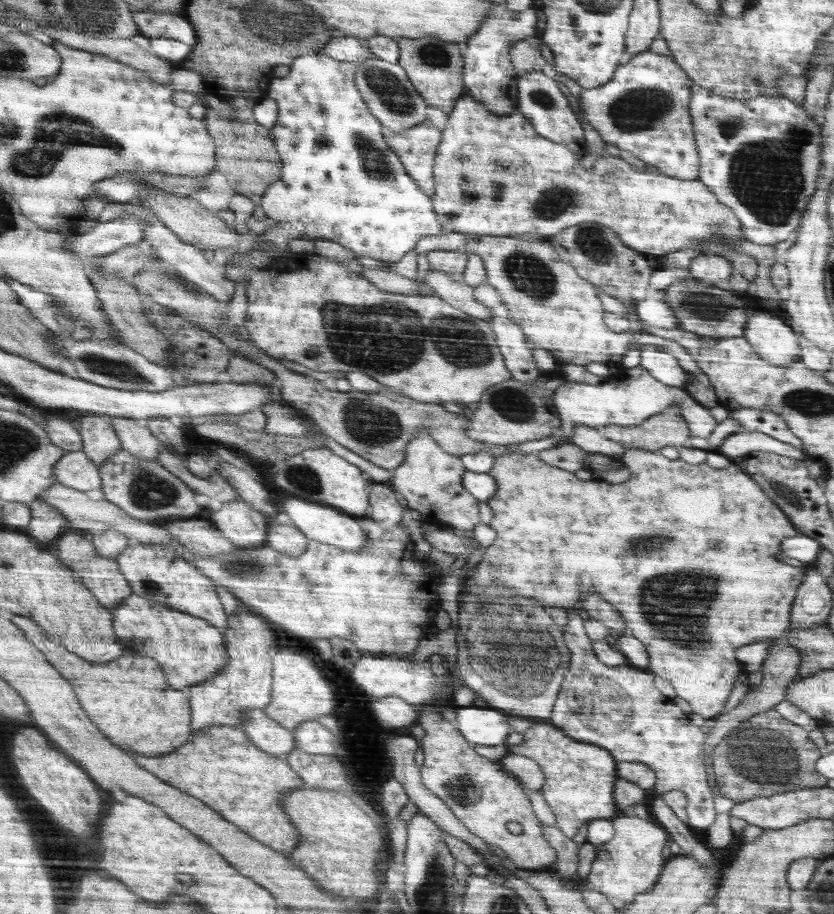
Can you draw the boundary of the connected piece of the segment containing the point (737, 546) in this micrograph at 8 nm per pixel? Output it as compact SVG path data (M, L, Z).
M626 449L621 459L623 464L630 471L631 479L623 484L609 484L601 480L578 480L572 472L554 468L542 462L535 453L519 455L518 453L504 453L493 459L492 470L488 474L496 481L495 495L486 501L486 504L493 510L493 516L489 525L497 532L497 538L487 548L485 557L471 570L468 578L468 590L477 593L480 588L490 588L496 579L502 578L506 586L516 588L520 596L530 597L540 601L544 608L556 607L564 610L574 609L574 604L580 600L581 596L588 596L598 593L604 600L610 601L624 620L624 634L635 636L643 641L647 647L650 657L650 666L646 670L652 672L654 676L660 676L668 680L680 698L684 698L692 709L692 714L700 721L715 718L720 715L728 696L734 688L734 681L739 674L748 674L746 665L735 657L735 648L746 646L755 642L769 639L784 638L787 628L789 628L791 606L793 605L797 588L802 582L802 570L798 567L786 568L786 563L780 562L776 554L780 552L780 543L784 539L798 535L800 532L794 527L792 520L783 512L783 509L772 501L766 493L758 487L754 480L750 480L740 468L728 466L728 468L710 468L706 464L696 464L690 466L682 460L668 460L660 456L660 452L650 452L644 449Z

